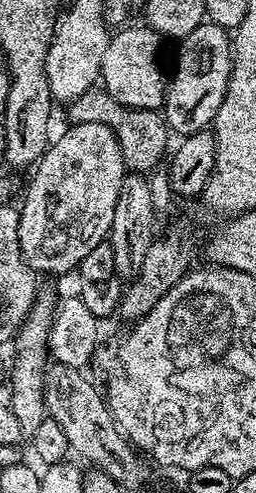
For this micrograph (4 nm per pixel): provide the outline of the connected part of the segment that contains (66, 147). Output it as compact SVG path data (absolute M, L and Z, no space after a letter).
M79 124L68 126L68 131L60 137L56 138L54 142L47 148L47 152L44 153L39 162L35 164L33 168L33 174L35 176L31 179L31 184L27 187L27 196L23 199L23 207L18 208L19 212L19 240L21 241L21 253L25 257L25 261L31 266L37 273L43 271L47 275L63 275L66 271L74 272L78 268L81 261L85 261L85 257L89 257L89 253L92 249L97 249L99 243L104 242L110 236L111 226L113 225L113 213L117 209L117 197L121 192L121 185L125 176L125 166L122 159L121 145L118 138L115 135L115 131L103 124Z

